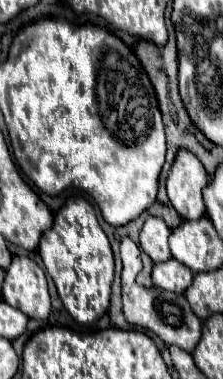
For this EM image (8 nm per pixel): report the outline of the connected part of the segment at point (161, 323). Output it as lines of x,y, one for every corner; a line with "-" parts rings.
129,237
121,239
121,259
123,259
123,313
125,313
125,319
133,325
153,331
163,343
177,345
183,351
193,353
193,349
201,337
201,321
191,311
187,299
183,295
161,291
157,287
147,289
147,287
137,285
135,277
141,269
141,249

